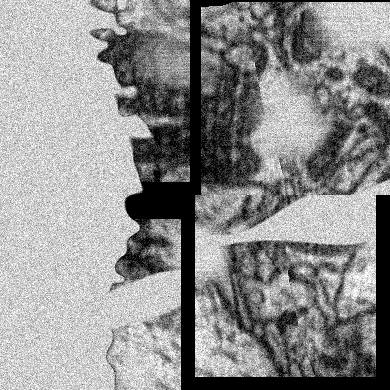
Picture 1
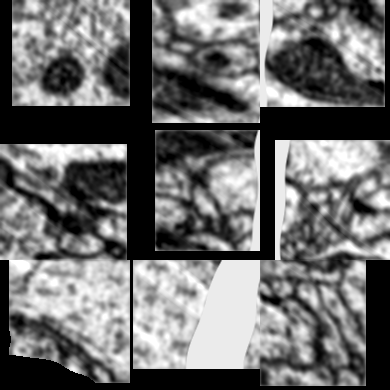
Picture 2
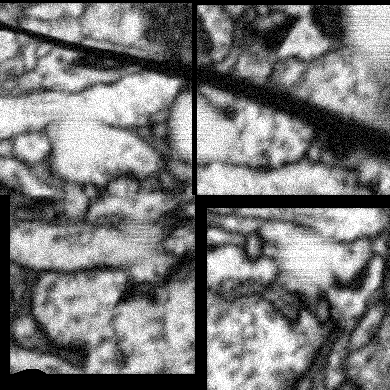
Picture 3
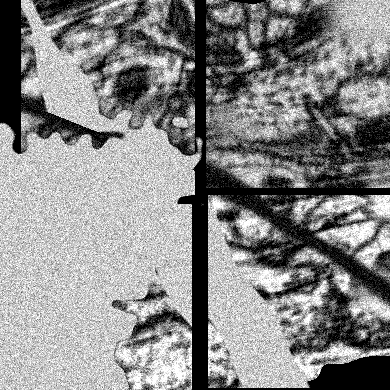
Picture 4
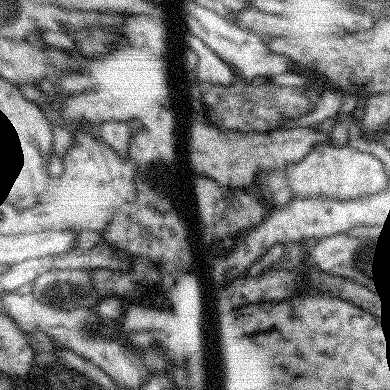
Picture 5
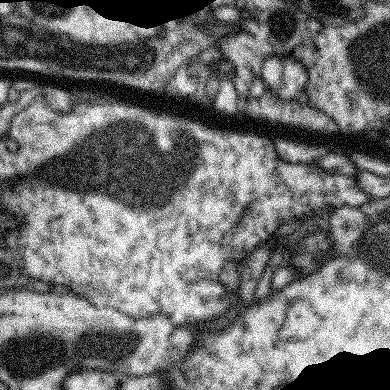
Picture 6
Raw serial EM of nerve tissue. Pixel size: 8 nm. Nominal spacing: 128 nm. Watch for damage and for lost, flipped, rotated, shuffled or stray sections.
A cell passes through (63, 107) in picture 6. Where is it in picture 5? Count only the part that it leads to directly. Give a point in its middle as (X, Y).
(117, 133)

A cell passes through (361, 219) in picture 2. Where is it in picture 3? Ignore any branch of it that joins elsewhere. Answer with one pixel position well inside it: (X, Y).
(32, 147)

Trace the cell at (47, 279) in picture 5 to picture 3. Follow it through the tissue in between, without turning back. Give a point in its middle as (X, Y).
(347, 263)

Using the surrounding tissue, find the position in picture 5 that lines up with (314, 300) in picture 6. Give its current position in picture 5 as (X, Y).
(284, 350)

